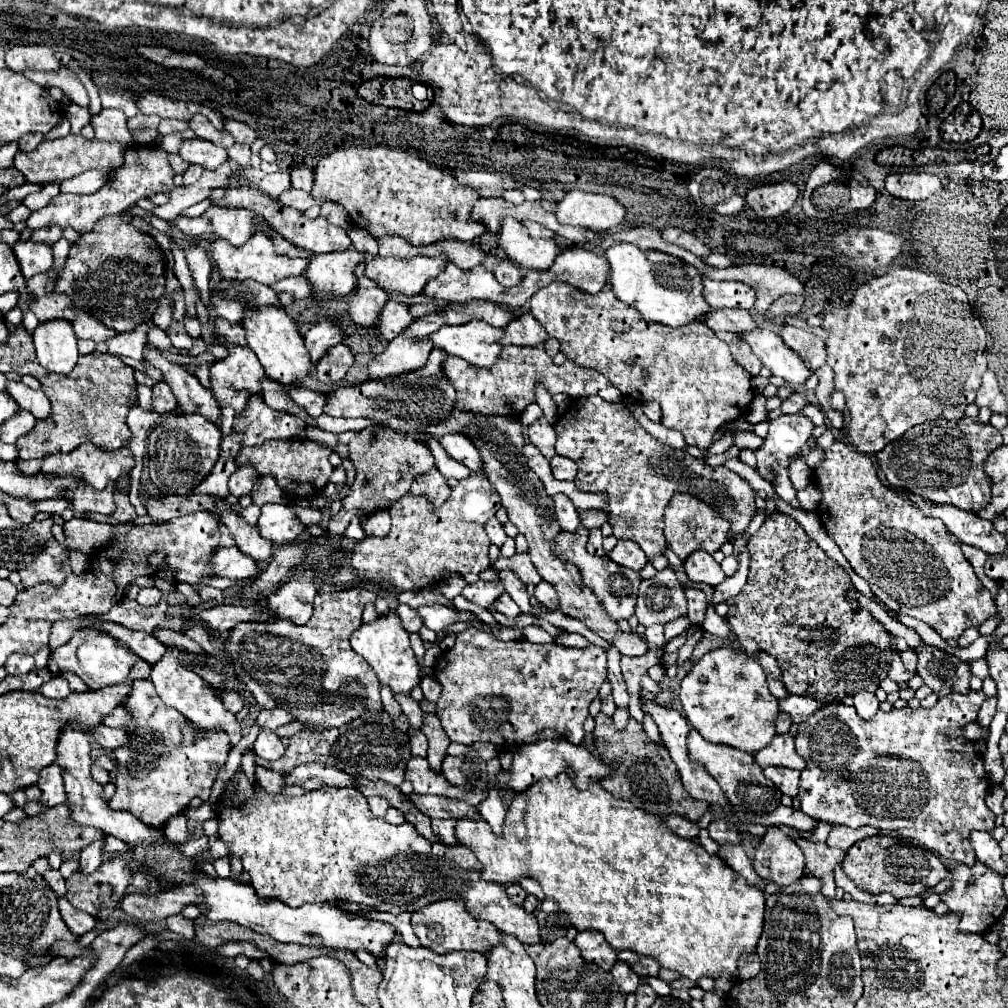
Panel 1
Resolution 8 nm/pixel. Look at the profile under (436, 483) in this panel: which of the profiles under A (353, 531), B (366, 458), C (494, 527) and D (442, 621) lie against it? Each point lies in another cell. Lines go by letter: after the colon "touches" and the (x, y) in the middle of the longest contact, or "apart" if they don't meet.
A: apart
B: touches (418, 475)
C: apart
D: apart

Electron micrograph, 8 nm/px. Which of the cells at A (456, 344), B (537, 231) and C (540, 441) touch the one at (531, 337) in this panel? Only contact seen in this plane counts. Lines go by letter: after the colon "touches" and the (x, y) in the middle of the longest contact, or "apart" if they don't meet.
A: touches (501, 338)
B: apart
C: apart

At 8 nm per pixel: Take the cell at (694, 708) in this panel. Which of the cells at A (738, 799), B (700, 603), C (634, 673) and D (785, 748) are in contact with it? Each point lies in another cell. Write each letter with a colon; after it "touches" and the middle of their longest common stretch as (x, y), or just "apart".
A: touches (719, 742)
B: apart
C: apart
D: touches (766, 745)

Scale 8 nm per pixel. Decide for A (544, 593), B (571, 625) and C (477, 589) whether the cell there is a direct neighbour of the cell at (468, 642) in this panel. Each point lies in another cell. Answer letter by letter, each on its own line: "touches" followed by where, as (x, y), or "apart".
A: apart
B: touches (597, 645)
C: apart

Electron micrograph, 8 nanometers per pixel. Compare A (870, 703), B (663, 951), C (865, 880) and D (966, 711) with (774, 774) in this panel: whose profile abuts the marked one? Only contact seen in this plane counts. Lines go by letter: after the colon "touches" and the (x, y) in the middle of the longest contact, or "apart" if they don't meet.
A: apart
B: apart
C: apart
D: touches (798, 783)

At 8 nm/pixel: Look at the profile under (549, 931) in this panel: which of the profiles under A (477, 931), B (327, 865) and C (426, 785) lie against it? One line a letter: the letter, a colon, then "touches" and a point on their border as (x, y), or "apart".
A: apart
B: touches (537, 925)
C: apart

